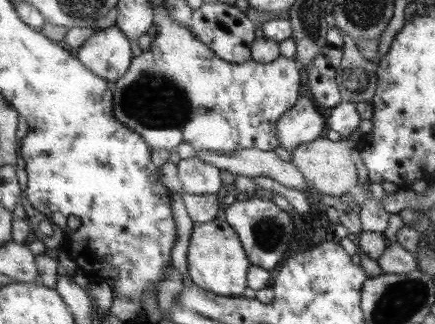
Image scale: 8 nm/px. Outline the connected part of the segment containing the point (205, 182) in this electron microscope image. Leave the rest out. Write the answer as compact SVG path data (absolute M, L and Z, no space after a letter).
M196 157L180 159L176 167L183 193L212 195L222 187L219 169Z

